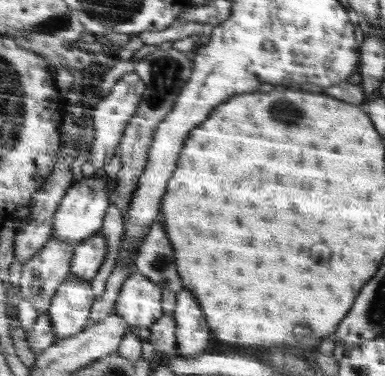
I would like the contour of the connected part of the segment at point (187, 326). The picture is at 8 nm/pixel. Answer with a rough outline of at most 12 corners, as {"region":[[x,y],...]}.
{"region":[[180,291],[173,354],[200,355],[210,331],[194,295]]}

